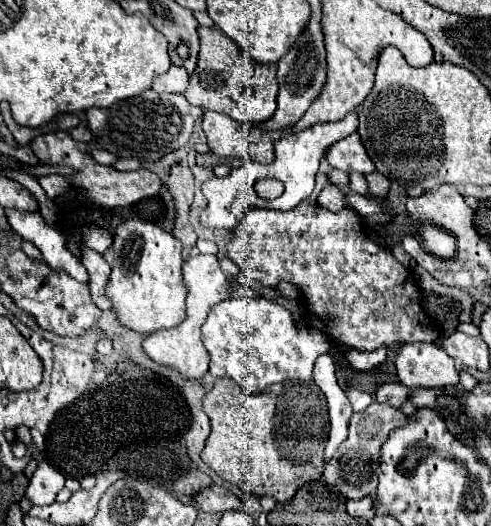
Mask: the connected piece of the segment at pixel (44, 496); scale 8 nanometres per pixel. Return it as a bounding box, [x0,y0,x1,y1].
[25,453,65,505]

